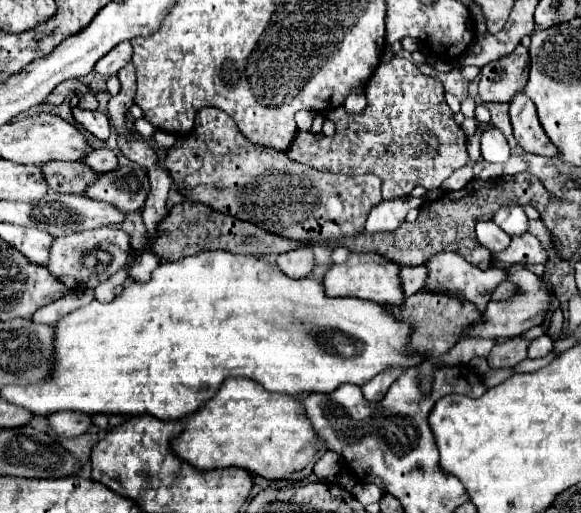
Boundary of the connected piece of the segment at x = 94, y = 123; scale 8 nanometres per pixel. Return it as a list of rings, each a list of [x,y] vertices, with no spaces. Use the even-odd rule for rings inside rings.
[[[74,107],[72,109],[74,113],[74,119],[86,127],[92,135],[96,135],[98,139],[106,141],[108,139],[108,133],[110,133],[110,121],[108,121],[108,115],[102,113],[102,111],[84,111],[80,107]]]

